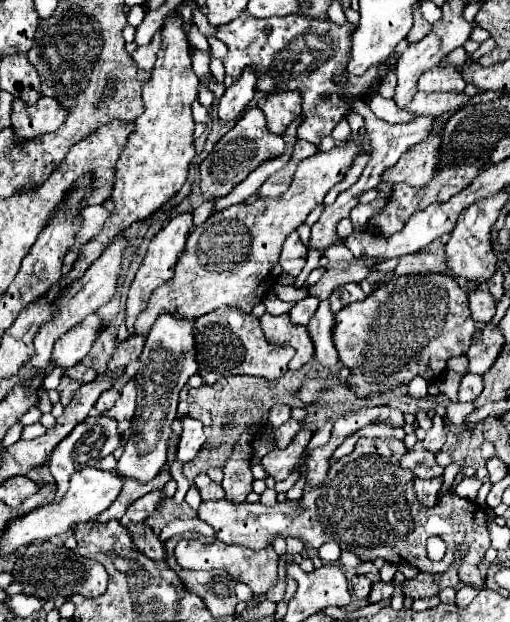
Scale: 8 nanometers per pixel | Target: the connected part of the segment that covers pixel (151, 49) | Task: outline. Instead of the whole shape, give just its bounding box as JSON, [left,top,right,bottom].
[131,33,161,71]

